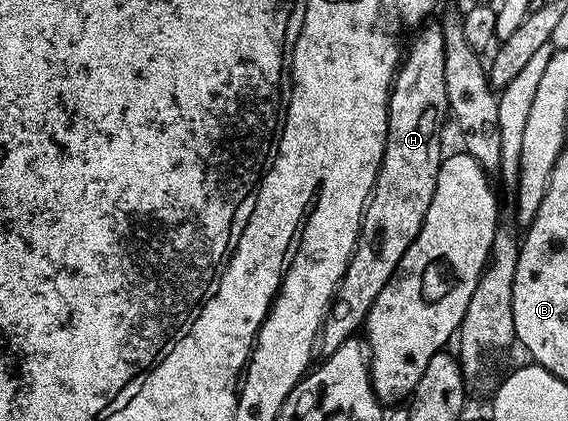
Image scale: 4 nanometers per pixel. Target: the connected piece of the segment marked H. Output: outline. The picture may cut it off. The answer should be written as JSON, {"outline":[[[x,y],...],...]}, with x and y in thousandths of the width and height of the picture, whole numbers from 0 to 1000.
{"outline":[[[754,48],[731,74],[725,102],[715,109],[715,126],[690,188],[690,211],[683,228],[683,311],[680,314],[680,352],[673,371],[669,406],[662,432],[655,439],[655,466],[641,494],[641,518],[634,525],[634,558],[627,563],[627,587],[620,615],[613,620],[609,646],[577,729],[577,748],[570,753],[570,772],[563,779],[560,831],[565,843],[586,841],[609,808],[629,800],[630,786],[648,755],[651,732],[658,732],[658,713],[665,713],[665,694],[680,684],[687,656],[701,637],[701,618],[715,608],[715,589],[729,580],[743,532],[750,523],[750,504],[757,504],[757,475],[764,475],[764,447],[771,428],[775,387],[785,373],[782,356],[782,287],[792,280],[789,230],[785,228],[785,95],[782,67],[773,50]]]}

